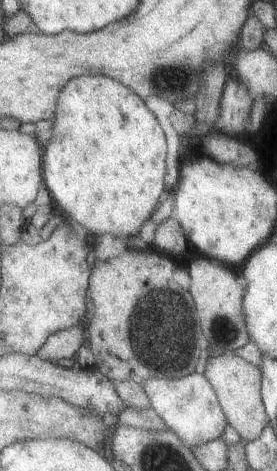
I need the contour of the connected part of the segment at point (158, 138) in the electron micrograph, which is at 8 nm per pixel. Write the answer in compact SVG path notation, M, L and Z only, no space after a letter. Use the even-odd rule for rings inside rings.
M103 75L71 79L61 93L59 115L53 123L49 147L45 149L45 185L67 217L75 219L97 237L115 235L119 239L129 239L139 235L141 225L157 211L161 193L165 191L165 177L167 135L155 113L145 105L143 97L123 83Z

